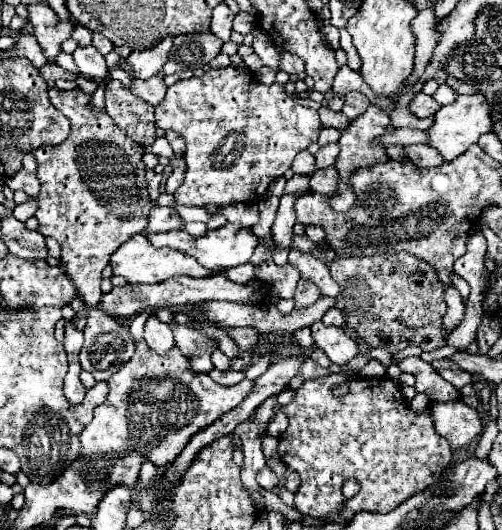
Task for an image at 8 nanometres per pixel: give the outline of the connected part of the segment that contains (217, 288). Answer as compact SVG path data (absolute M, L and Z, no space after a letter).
M212 274L208 278L188 278L188 276L176 276L168 278L168 282L160 282L156 286L114 286L108 294L102 296L102 302L98 304L100 310L104 310L112 318L130 318L138 314L140 310L150 308L174 308L174 306L186 306L186 304L196 304L202 300L228 300L228 302L252 302L254 290L252 286L244 284L234 284L230 282L224 274Z

